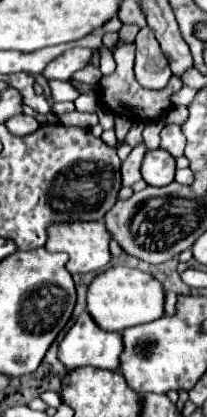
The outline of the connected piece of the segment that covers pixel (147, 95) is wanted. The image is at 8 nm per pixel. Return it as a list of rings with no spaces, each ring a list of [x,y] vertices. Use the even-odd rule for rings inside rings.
[[[123,44],[115,50],[115,62],[117,62],[117,70],[111,76],[103,76],[101,80],[101,102],[107,104],[115,114],[123,114],[127,118],[131,118],[133,122],[145,122],[145,120],[155,120],[159,118],[169,106],[169,96],[173,92],[177,92],[183,84],[175,82],[175,78],[171,78],[169,86],[165,90],[149,90],[143,88],[133,74],[133,60],[135,60],[135,44]]]

